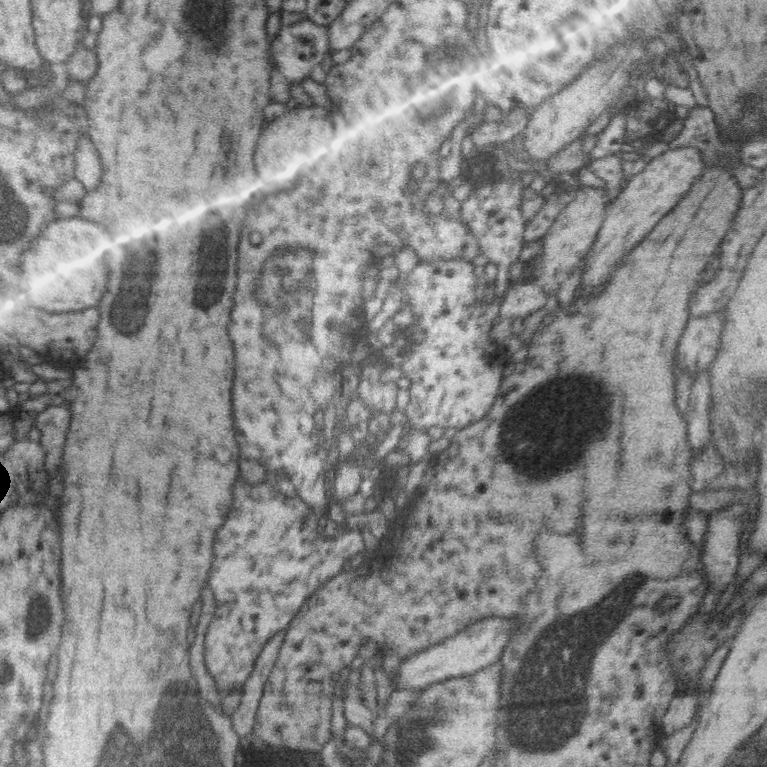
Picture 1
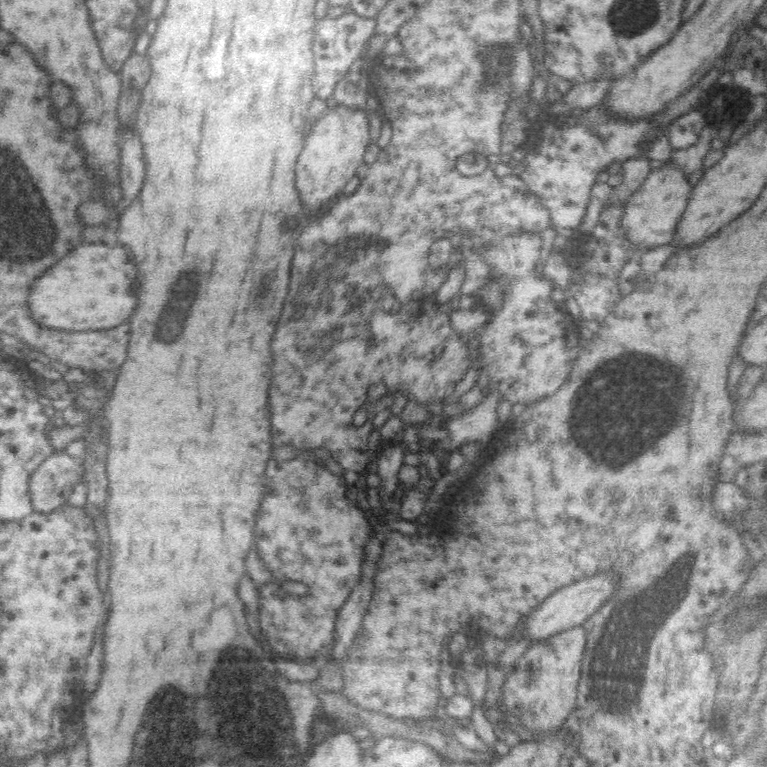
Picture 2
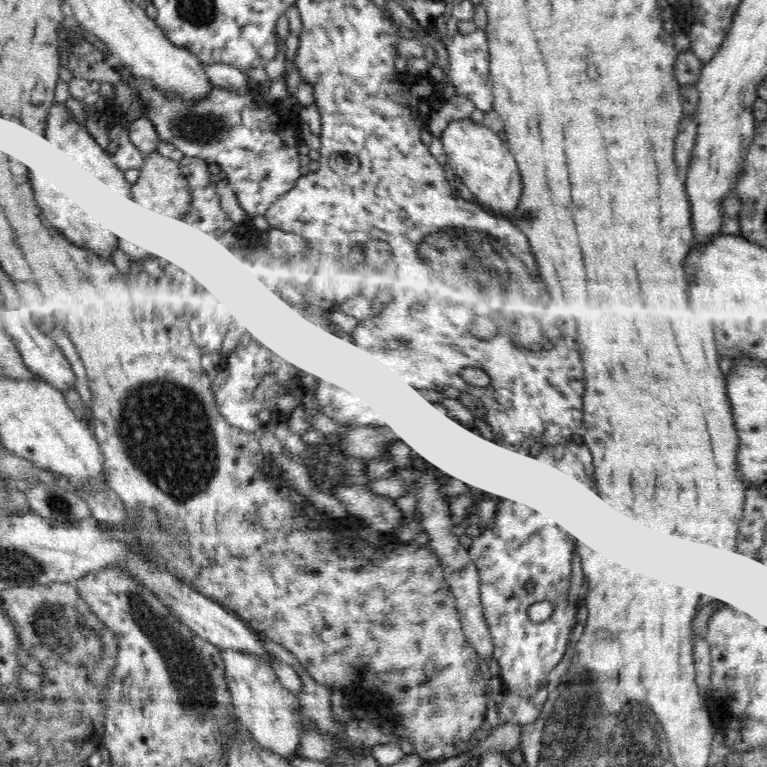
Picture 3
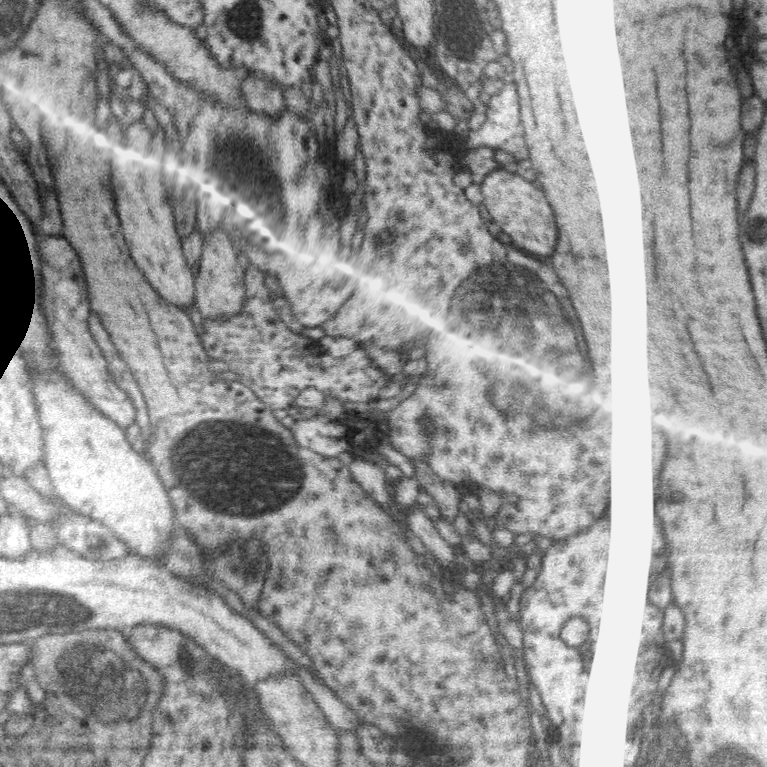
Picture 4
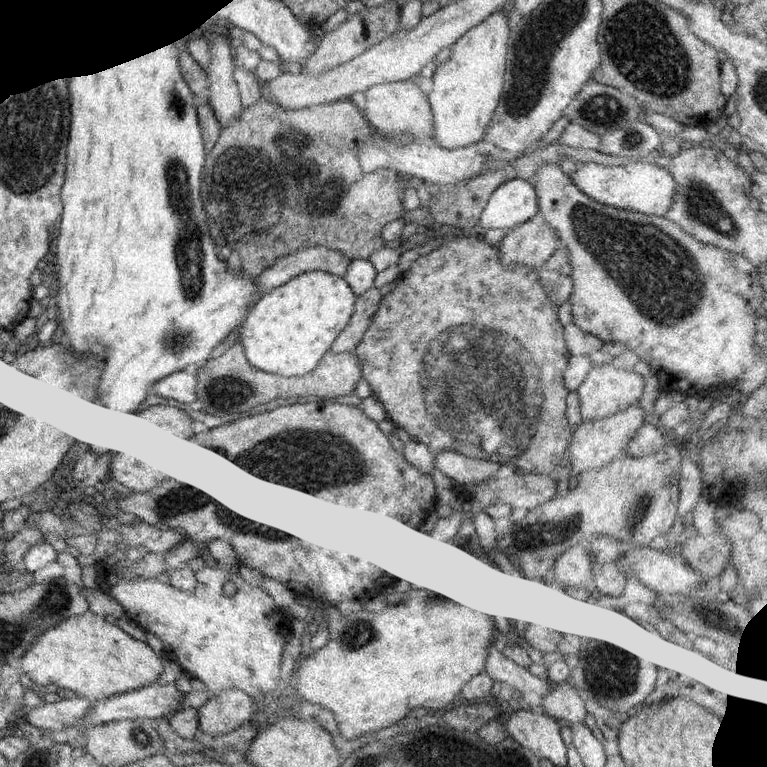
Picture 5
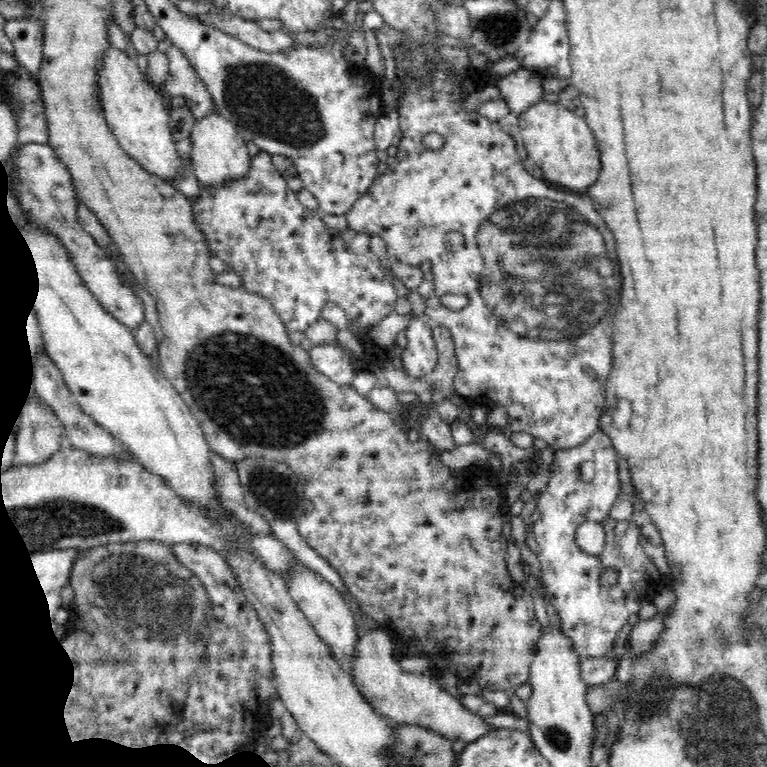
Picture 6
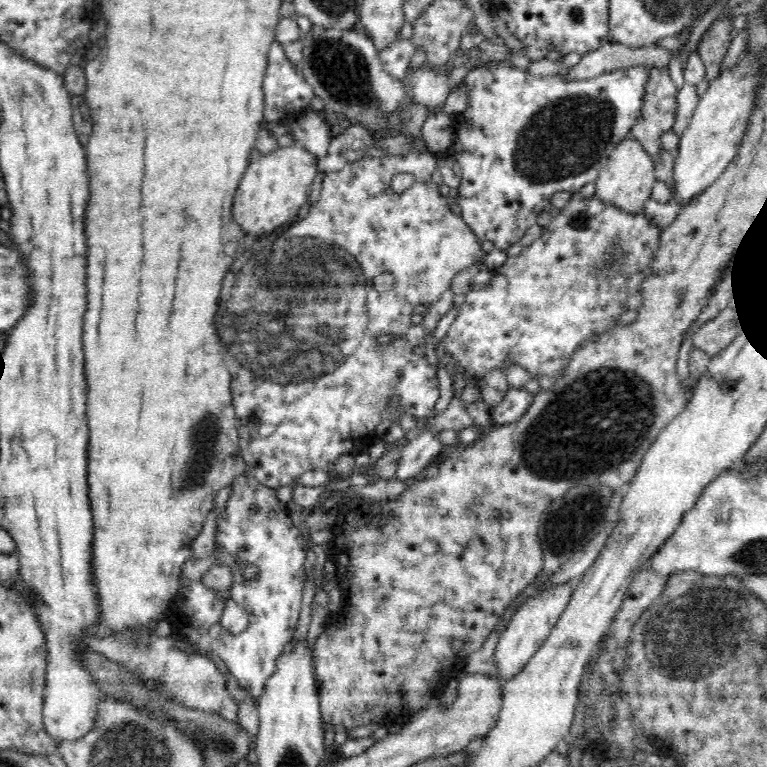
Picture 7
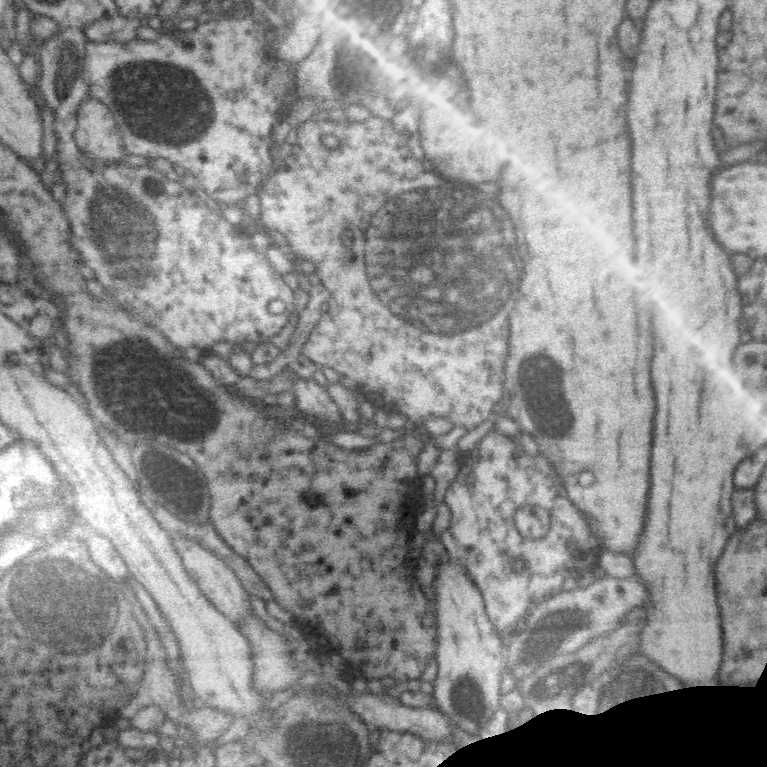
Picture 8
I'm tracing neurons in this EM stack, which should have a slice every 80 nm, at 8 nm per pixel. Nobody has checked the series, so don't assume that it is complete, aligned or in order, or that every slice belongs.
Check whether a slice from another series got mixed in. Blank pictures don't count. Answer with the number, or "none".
5

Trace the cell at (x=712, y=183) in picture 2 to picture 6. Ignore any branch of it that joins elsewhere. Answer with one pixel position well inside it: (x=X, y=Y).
(x=137, y=114)

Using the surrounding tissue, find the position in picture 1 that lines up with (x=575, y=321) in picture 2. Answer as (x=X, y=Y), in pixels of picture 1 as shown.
(x=504, y=352)

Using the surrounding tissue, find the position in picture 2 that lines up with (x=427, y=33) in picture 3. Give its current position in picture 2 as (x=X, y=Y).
(x=377, y=24)

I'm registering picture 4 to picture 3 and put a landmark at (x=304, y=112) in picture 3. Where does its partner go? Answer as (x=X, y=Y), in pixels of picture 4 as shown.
(x=346, y=177)

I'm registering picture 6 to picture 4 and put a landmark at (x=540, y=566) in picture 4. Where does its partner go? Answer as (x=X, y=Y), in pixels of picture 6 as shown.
(x=549, y=469)

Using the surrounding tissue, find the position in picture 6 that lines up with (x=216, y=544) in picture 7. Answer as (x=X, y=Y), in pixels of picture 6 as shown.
(x=626, y=505)

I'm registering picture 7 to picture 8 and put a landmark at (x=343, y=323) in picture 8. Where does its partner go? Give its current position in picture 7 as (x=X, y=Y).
(x=395, y=370)

